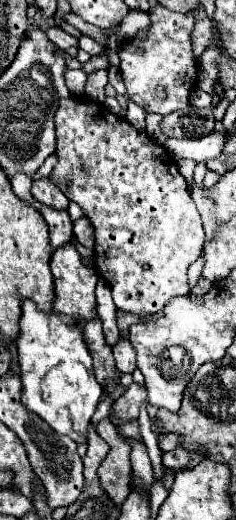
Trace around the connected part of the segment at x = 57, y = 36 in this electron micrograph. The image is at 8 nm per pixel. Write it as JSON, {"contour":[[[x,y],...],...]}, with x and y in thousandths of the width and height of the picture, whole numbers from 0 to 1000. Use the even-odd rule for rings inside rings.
{"contour":[[[216,52],[199,60],[199,71],[254,94],[288,94],[331,85],[331,77],[292,63],[250,56],[250,52]]]}

